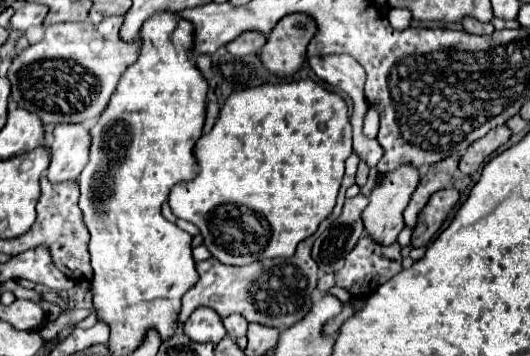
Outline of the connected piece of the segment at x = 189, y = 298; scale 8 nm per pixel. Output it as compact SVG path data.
M356 151L346 159L346 173L344 173L342 187L340 187L340 193L338 193L332 213L326 221L319 225L319 228L311 237L304 239L298 245L294 257L290 257L290 259L264 259L264 261L256 261L256 263L242 265L242 267L226 267L224 263L218 263L218 259L214 259L214 257L196 263L198 281L182 297L182 307L180 307L180 315L178 315L180 323L184 323L190 317L190 313L198 307L210 307L220 317L240 313L250 323L254 321L254 323L260 323L260 325L276 327L280 331L284 331L286 327L292 327L296 321L300 321L310 309L310 303L312 303L310 295L316 289L316 281L318 281L318 265L310 257L310 249L312 249L315 240L341 214L346 189L354 183L358 161L360 161L360 157L356 155Z

